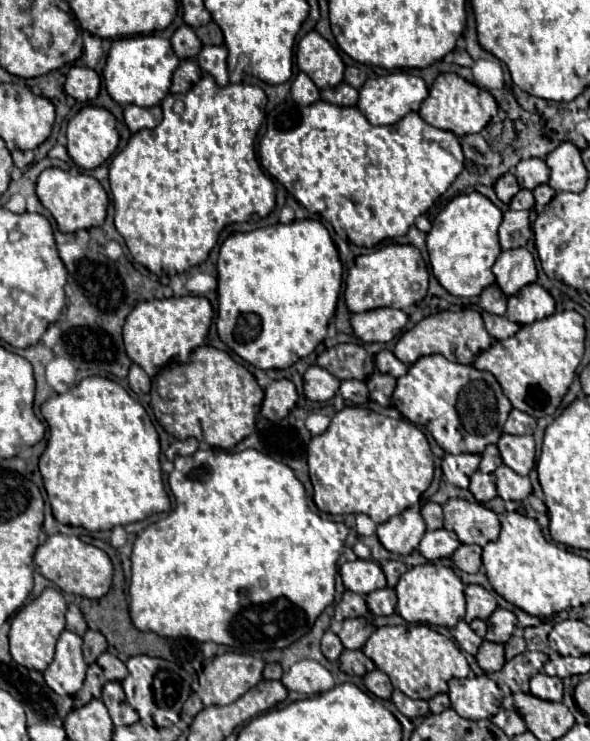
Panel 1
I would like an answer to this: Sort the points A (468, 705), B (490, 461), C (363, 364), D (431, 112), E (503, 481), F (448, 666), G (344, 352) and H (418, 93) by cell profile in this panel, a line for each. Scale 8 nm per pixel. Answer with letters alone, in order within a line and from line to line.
A
B
C G
D
E
F
H

